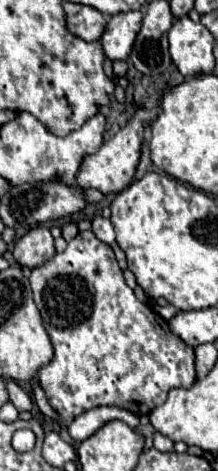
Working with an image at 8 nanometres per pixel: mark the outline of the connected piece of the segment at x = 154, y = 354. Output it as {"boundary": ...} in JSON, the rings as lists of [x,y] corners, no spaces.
{"boundary":[[[81,231],[67,243],[63,253],[57,253],[45,261],[45,265],[35,267],[29,279],[35,303],[55,349],[53,361],[39,369],[39,383],[51,407],[67,425],[77,415],[99,405],[117,405],[135,415],[147,415],[153,407],[165,403],[169,389],[191,387],[195,383],[197,373],[193,347],[173,335],[167,321],[135,297],[133,289],[127,287],[123,279],[113,249],[97,239],[93,231]]]}

